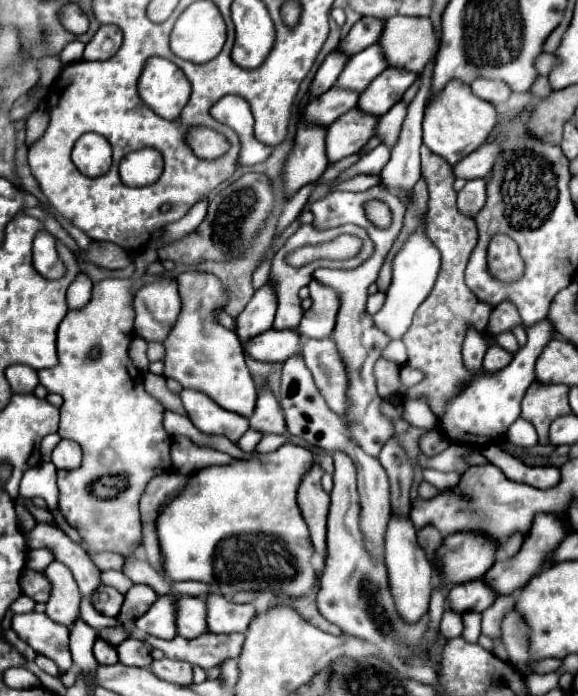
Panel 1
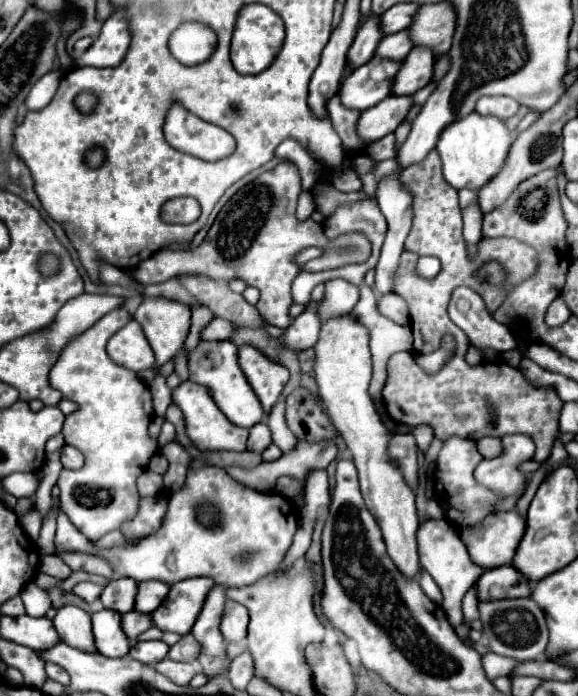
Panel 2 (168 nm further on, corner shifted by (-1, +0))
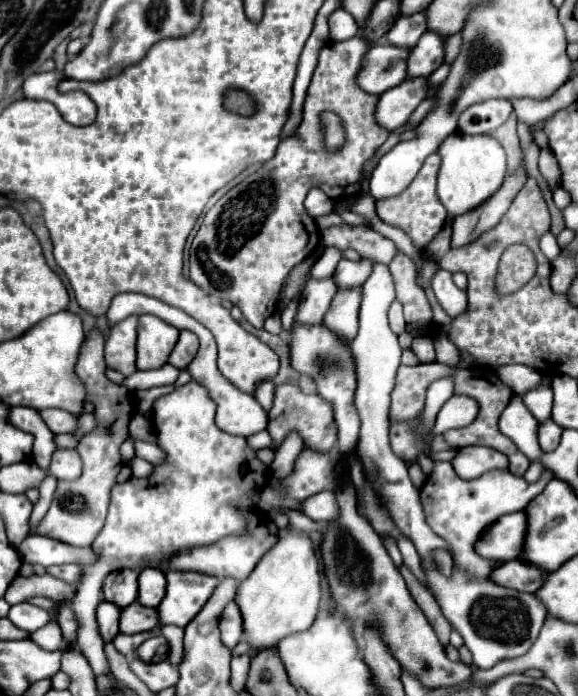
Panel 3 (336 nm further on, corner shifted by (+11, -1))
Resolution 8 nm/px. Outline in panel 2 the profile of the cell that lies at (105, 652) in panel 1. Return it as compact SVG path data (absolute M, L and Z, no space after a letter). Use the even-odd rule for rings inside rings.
M102 609L92 615L92 633L98 653L104 657L124 657L130 651L130 641L120 627L120 613Z

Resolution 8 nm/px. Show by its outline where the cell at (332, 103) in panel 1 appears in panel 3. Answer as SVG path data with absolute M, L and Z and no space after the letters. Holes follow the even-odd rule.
M376 44L366 56L358 74L358 84L370 94L382 94L404 82L404 62L410 48L396 48L392 44Z

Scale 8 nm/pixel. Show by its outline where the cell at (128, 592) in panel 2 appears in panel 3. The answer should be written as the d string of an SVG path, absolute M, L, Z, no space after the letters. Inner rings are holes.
M132 568L110 572L104 580L104 600L106 602L124 600L124 602L114 602L114 604L118 604L120 608L130 606L138 594L138 574L140 572Z

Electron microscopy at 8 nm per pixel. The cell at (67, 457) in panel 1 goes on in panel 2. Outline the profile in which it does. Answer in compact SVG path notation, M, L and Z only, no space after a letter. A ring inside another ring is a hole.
M64 445L62 447L62 465L64 469L80 469L84 465L84 455L76 447Z

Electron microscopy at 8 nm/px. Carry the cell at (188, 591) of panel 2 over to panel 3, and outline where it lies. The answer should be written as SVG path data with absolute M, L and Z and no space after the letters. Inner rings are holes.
M168 570L166 580L168 590L158 606L160 624L176 624L180 628L202 610L220 582L216 576L188 570Z

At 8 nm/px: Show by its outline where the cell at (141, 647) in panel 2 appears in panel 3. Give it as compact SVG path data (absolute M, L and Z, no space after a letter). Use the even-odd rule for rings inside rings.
M152 636L150 640L146 640L136 654L140 654L140 658L144 662L160 662L168 658L168 642L164 636Z

